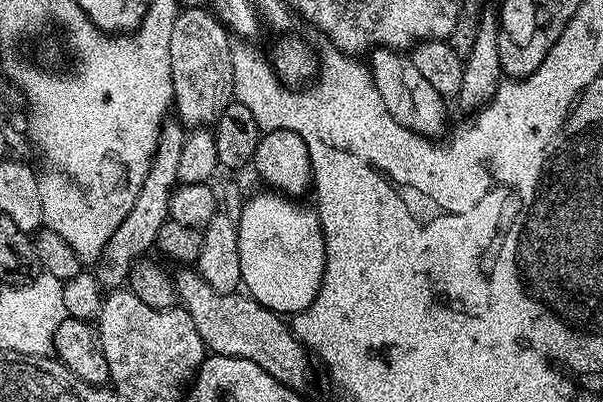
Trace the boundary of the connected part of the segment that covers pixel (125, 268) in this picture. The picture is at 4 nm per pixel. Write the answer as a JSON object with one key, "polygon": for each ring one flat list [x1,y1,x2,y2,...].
{"polygon":[[168,120,163,123,157,151,136,203,133,204,128,216,117,226,116,232,109,238,102,254,96,259,96,266,98,266,96,277,103,287,110,290,123,287,130,277,135,261,141,259,145,255,143,253,157,243,160,228,170,218,170,200,179,183,180,155,186,143,186,135,185,127,179,121]]}

